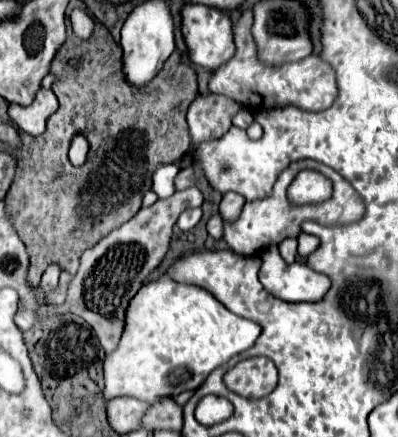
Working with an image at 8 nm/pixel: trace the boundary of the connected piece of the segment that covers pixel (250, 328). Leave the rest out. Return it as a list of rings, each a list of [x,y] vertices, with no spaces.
[[[162,276],[144,284],[128,306],[128,326],[124,328],[124,336],[116,352],[104,360],[104,396],[106,400],[116,396],[132,396],[154,404],[162,398],[174,398],[180,392],[196,390],[212,370],[226,364],[232,356],[252,348],[260,332],[262,328],[256,322],[236,316],[208,290]]]

